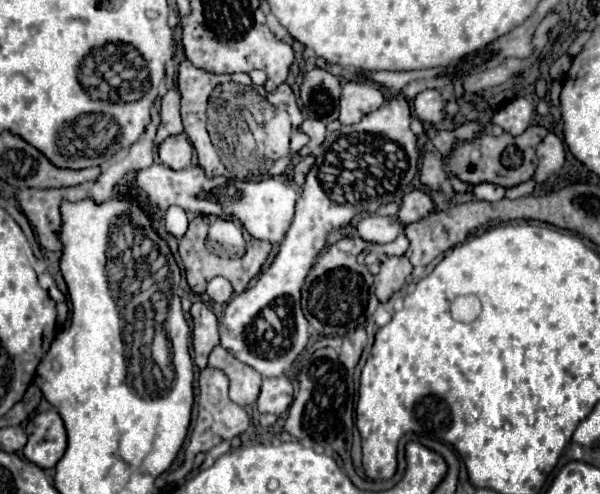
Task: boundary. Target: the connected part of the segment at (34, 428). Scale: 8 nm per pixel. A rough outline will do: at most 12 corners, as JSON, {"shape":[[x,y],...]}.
{"shape":[[54,408],[26,424],[24,456],[54,468],[66,452],[66,430]]}

